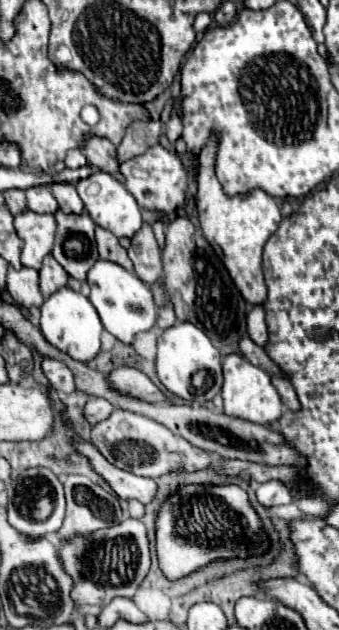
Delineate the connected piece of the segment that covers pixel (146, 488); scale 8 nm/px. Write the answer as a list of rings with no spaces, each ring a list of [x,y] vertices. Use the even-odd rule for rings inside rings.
[[[78,441],[74,445],[74,449],[82,455],[86,455],[92,463],[92,467],[108,481],[108,485],[114,489],[114,493],[120,497],[120,499],[138,499],[140,503],[152,503],[156,493],[158,493],[158,485],[154,479],[146,479],[146,477],[138,477],[130,471],[124,471],[124,469],[118,469],[114,467],[112,463],[108,463],[102,453],[90,445],[90,443],[84,443],[84,441]]]

